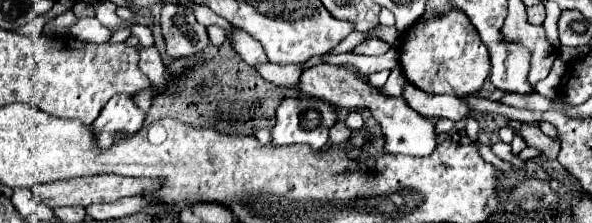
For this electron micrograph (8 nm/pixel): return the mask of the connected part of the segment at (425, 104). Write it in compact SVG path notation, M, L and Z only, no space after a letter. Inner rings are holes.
M413 83L405 85L403 97L411 109L417 109L423 115L441 115L441 117L447 117L451 121L461 121L469 113L467 103L459 101L457 97L453 97L453 95L429 95L429 93L417 89Z

